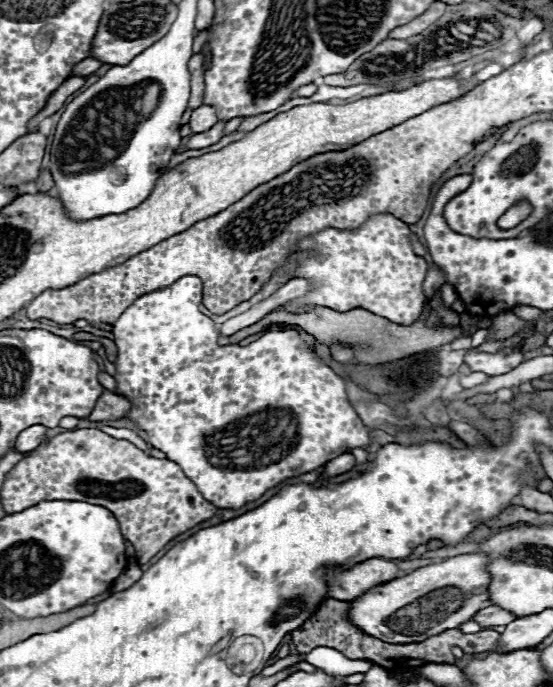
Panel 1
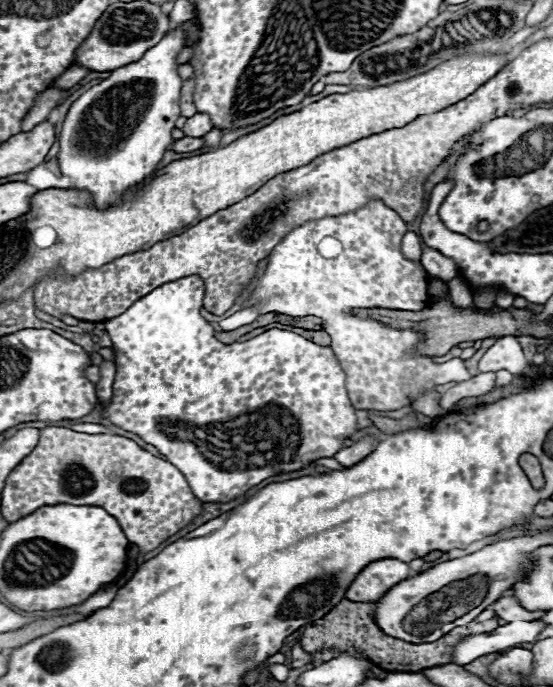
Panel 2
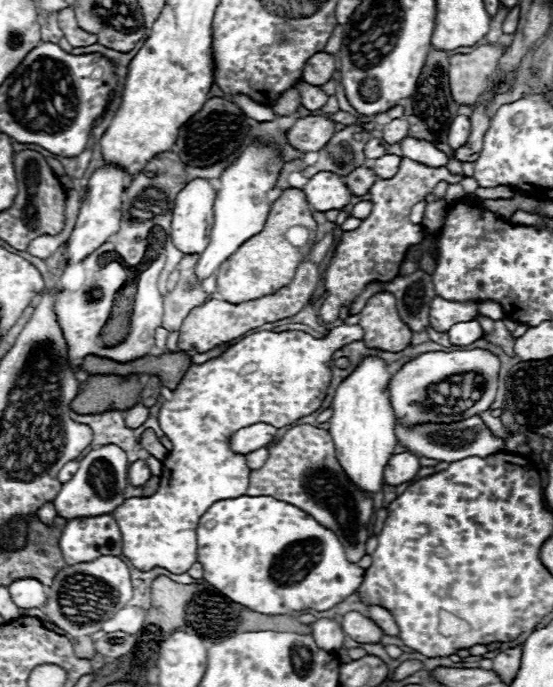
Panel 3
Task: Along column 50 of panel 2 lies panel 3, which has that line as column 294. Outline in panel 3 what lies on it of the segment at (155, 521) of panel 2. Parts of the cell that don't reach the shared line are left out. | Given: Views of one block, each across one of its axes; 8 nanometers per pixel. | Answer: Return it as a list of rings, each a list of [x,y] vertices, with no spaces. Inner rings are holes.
[[[312,424],[294,426],[282,438],[268,446],[268,460],[262,468],[250,472],[248,480],[248,496],[278,496],[278,500],[286,500],[296,508],[302,508],[318,524],[330,528],[346,550],[346,558],[350,562],[358,562],[366,550],[364,544],[368,540],[368,524],[372,518],[372,498],[364,494],[358,486],[350,482],[344,468],[340,466],[334,450],[334,442],[328,430],[320,430]]]

